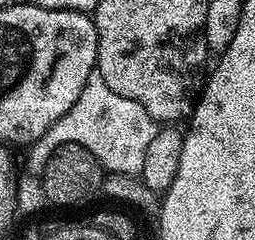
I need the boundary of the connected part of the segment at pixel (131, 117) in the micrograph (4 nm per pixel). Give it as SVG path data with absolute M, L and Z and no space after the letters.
M93 73L82 93L78 93L78 101L74 101L68 112L58 121L54 121L54 125L50 125L50 129L41 139L31 144L29 151L32 152L28 159L36 169L43 168L56 147L73 143L86 148L105 172L113 175L139 175L146 148L157 130L156 120L150 117L150 113L146 113L146 109L142 109L142 105L138 105L138 101L118 97L118 93L114 93L114 89L110 89L106 81L102 81L99 73Z

